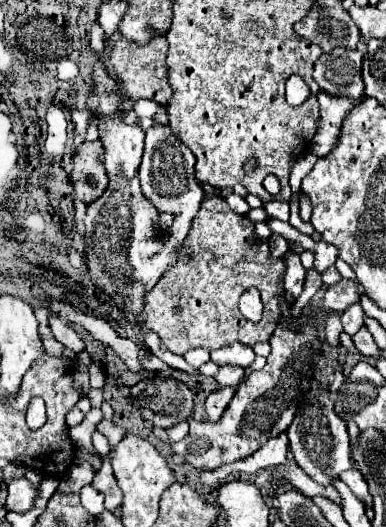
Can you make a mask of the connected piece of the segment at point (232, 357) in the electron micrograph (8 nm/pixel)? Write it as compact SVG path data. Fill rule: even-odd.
M234 342L229 346L211 351L210 355L213 355L213 360L217 362L218 366L225 366L225 364L249 366L255 360L255 352L249 346L245 346L240 342Z

